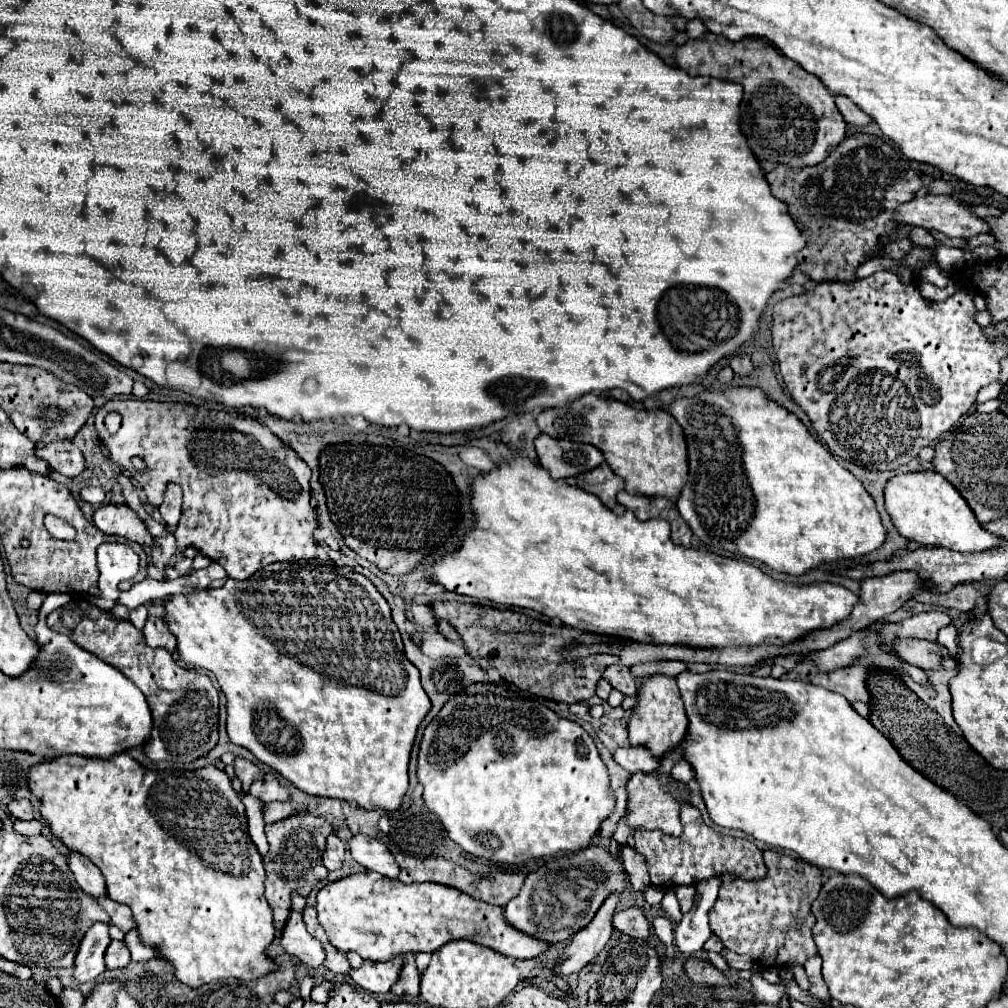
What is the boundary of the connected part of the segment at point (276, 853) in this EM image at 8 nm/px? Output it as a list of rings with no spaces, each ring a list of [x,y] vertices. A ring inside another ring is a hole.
[[[292,815],[288,819],[266,825],[270,851],[264,857],[264,869],[266,869],[264,885],[266,885],[266,901],[274,911],[278,943],[290,913],[290,893],[298,891],[300,895],[308,895],[312,887],[328,875],[326,867],[322,865],[322,853],[324,853],[326,837],[330,833],[332,833],[332,825],[322,817],[312,817],[312,815]]]

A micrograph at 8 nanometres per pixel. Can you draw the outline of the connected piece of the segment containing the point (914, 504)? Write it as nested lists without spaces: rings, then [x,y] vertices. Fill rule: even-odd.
[[[914,471],[902,473],[888,481],[884,489],[886,511],[902,537],[920,545],[948,547],[962,553],[986,551],[1004,545],[1004,537],[988,533],[972,513],[970,505],[962,499],[956,487],[936,471]]]

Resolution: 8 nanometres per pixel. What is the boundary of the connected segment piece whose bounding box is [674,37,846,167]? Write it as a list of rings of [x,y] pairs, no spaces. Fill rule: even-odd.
[[[708,37],[688,39],[684,45],[676,47],[674,59],[676,59],[676,65],[692,77],[708,75],[708,77],[728,79],[744,85],[744,99],[740,105],[742,131],[748,137],[748,143],[758,159],[770,159],[792,167],[816,165],[824,161],[830,155],[830,151],[834,151],[840,145],[840,141],[846,137],[846,121],[842,113],[836,109],[832,93],[824,87],[824,83],[812,73],[804,71],[792,59],[786,59],[772,43],[760,37],[744,37],[738,43],[724,37],[714,37],[714,41]]]

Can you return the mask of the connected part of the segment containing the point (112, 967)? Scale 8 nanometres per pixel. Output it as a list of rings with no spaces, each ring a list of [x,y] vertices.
[[[112,941],[104,953],[104,963],[108,971],[116,971],[122,969],[130,963],[130,951],[124,945],[124,941]]]

